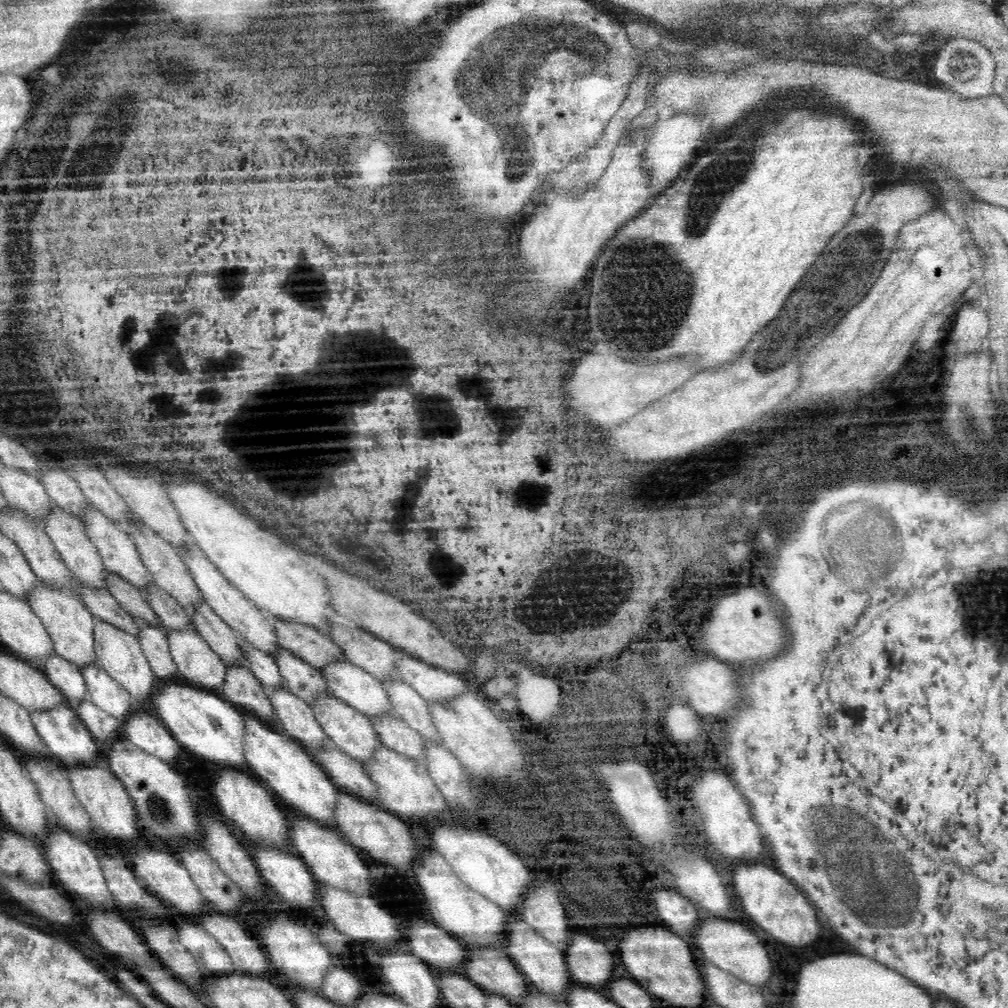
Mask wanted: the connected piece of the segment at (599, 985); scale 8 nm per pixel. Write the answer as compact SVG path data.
M586 932L584 936L570 934L568 942L570 944L563 952L571 980L606 993L606 982L612 978L615 971L621 970L620 966L614 964L612 953L606 950L602 942L592 940L592 936Z

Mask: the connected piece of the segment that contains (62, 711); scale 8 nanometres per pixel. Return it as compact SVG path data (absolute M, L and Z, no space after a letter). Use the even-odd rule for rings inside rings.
M58 704L58 706L52 706L50 710L32 710L30 712L30 718L34 727L36 727L36 732L40 735L40 740L46 745L51 757L55 759L64 766L66 764L88 764L88 762L94 762L98 759L98 750L101 750L90 731L85 727L85 724L77 717L74 712L74 708L68 707L68 704Z

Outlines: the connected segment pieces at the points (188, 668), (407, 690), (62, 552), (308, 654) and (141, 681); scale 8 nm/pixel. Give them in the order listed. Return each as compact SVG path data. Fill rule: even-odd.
M191 627L166 632L168 648L176 663L179 678L188 684L221 694L225 662Z
M400 678L380 680L396 716L414 730L417 730L424 739L441 742L439 732L434 728L430 711L426 707L426 699L414 691Z
M52 502L50 508L42 514L41 526L46 535L50 537L50 541L54 543L60 558L68 569L73 572L73 576L77 580L81 580L84 584L106 589L106 581L104 581L105 566L103 565L102 557L98 553L96 545L86 537L81 519Z
M267 614L274 628L279 646L291 650L317 669L334 658L344 658L338 647L328 636L309 624L284 621Z
M96 620L94 623L94 654L96 655L96 663L130 693L135 705L149 710L150 698L156 694L158 679L154 675L150 663L142 650L138 636L109 624L109 622Z

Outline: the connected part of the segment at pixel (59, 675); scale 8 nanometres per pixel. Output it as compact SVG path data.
M52 652L41 661L39 668L48 681L70 700L80 702L80 700L88 698L88 689L86 689L86 683L81 674L82 668L77 664Z

